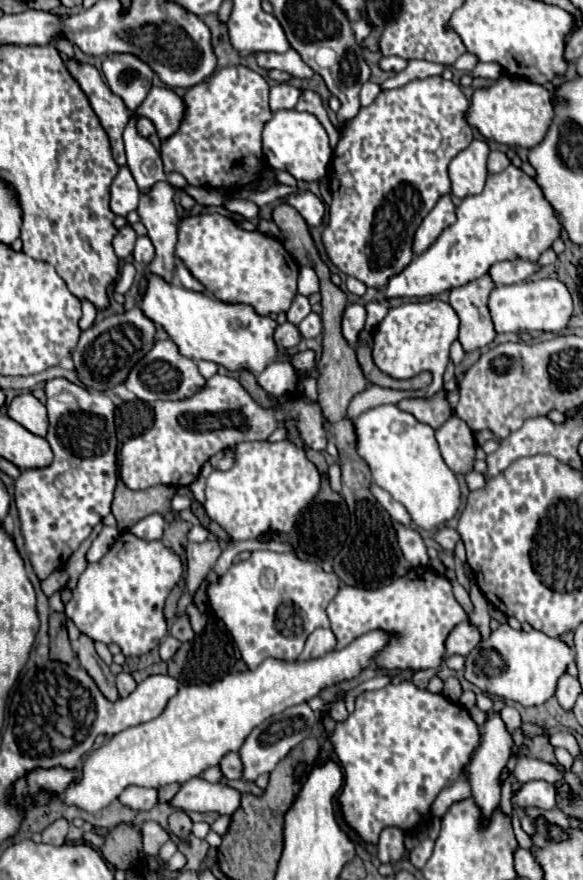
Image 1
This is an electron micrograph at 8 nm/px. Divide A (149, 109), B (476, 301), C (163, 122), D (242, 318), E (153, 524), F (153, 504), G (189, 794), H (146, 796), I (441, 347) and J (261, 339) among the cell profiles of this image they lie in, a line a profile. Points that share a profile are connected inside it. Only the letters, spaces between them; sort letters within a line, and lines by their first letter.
A C
B
D J
E
F
G
H
I

